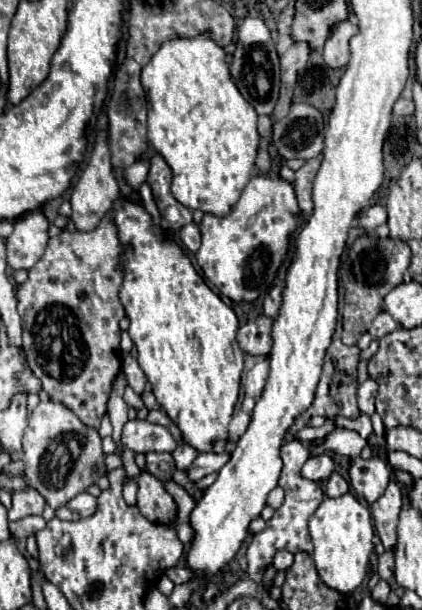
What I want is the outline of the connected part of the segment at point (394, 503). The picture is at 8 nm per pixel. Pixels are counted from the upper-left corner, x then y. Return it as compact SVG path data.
M391 481L389 487L385 489L385 493L371 505L375 529L385 545L385 549L395 547L395 543L397 543L397 523L399 523L401 505L403 505L403 493L395 481Z

